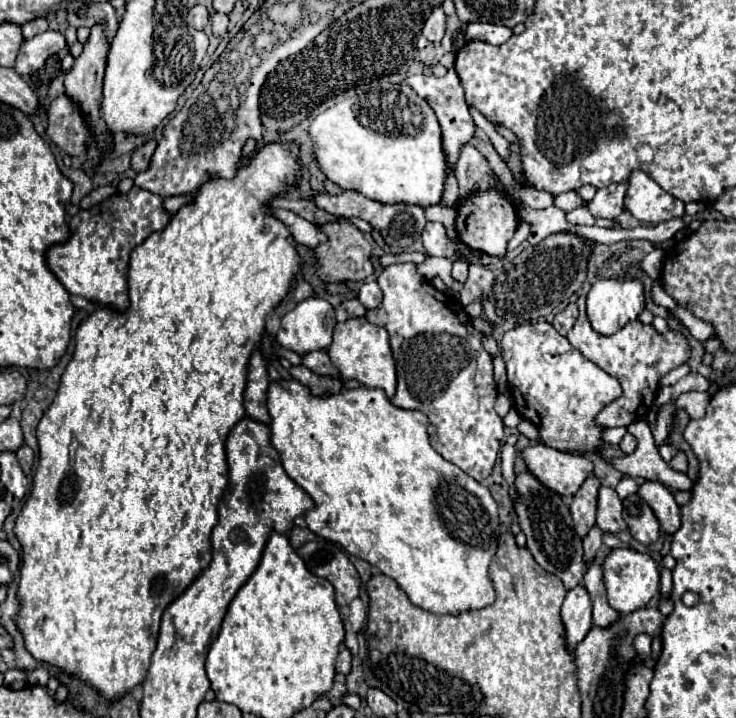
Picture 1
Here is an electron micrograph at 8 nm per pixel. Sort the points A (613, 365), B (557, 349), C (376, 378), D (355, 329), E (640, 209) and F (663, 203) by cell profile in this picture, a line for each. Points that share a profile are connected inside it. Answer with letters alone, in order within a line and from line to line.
A
B
C D
E F

